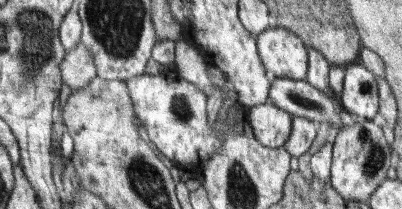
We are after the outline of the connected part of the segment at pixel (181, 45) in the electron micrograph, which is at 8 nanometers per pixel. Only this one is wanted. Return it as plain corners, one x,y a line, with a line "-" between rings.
184,39
175,41
175,69
188,82
195,84
207,98
214,90
208,75
208,64
196,48

